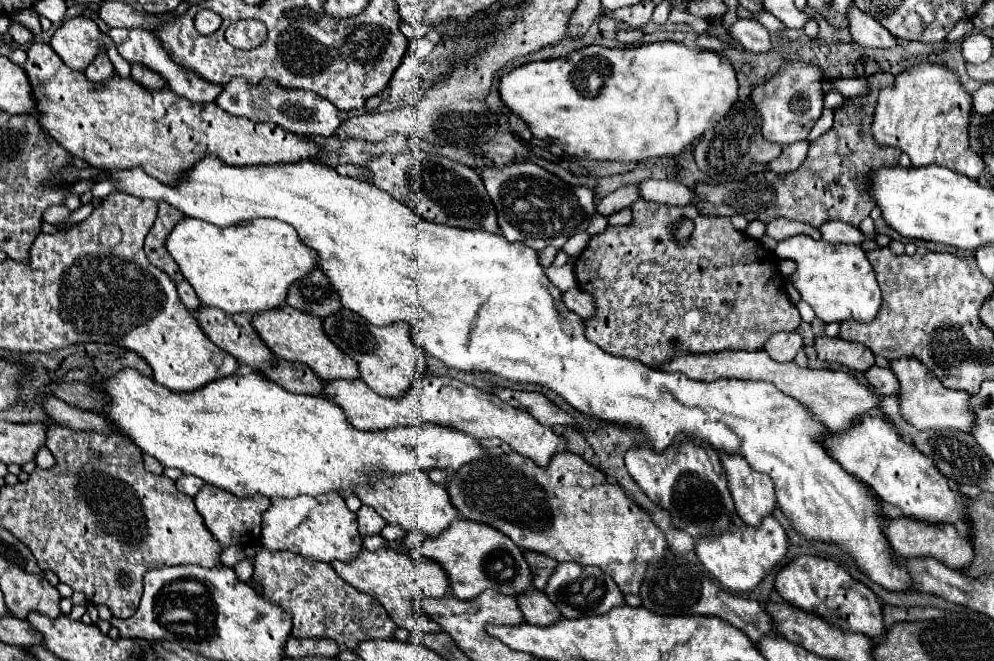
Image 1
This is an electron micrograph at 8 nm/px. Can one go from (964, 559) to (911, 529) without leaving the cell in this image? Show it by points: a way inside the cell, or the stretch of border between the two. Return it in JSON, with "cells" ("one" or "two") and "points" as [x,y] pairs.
{"cells":"one","points":[[931,531]]}

